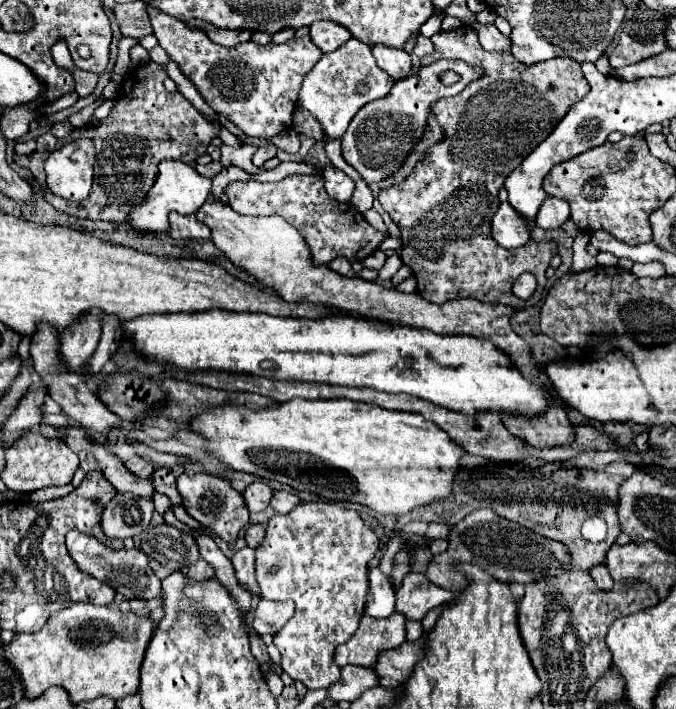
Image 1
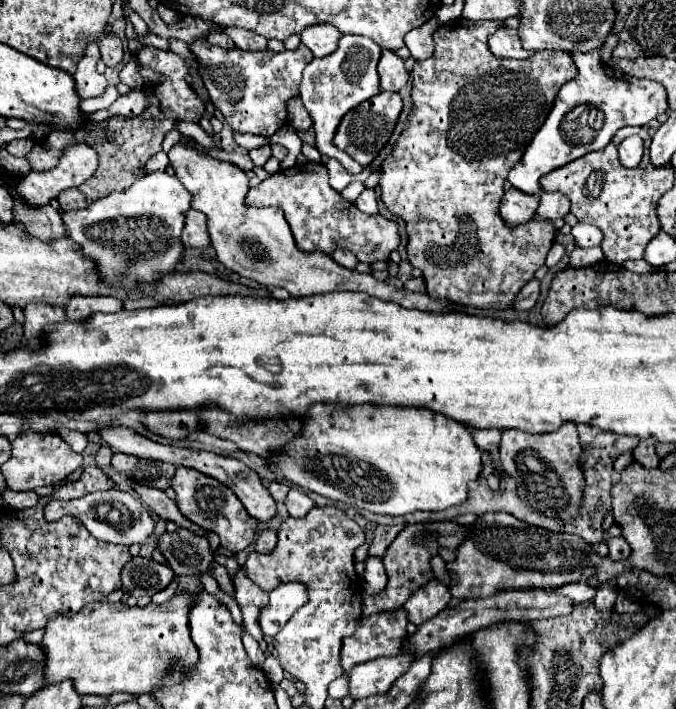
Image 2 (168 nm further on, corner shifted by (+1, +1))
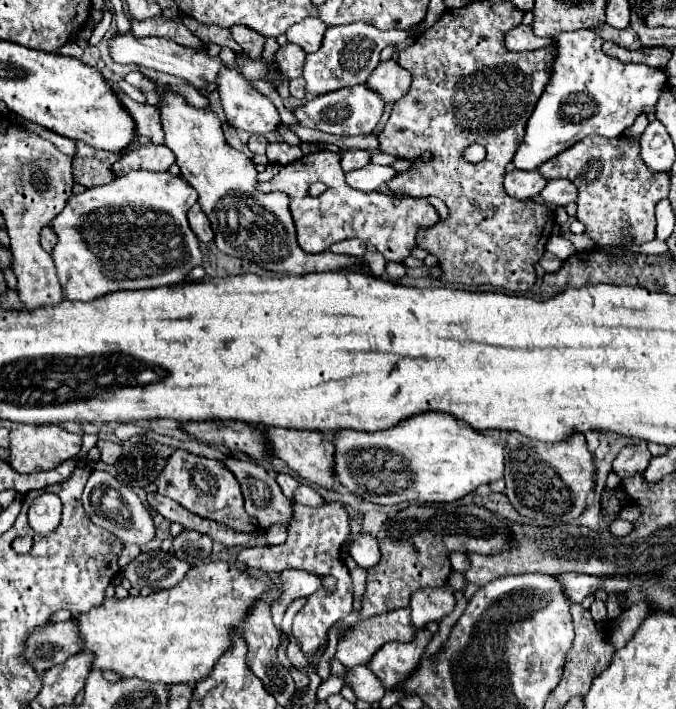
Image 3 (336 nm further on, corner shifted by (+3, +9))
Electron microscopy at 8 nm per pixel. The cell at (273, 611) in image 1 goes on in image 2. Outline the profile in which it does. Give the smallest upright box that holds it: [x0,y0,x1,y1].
[260,582,308,636]

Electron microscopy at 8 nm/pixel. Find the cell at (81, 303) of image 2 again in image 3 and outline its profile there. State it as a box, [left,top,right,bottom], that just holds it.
[52,170,202,302]

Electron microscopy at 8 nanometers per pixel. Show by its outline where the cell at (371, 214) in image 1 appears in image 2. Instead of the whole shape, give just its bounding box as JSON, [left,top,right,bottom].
[354,188,378,214]

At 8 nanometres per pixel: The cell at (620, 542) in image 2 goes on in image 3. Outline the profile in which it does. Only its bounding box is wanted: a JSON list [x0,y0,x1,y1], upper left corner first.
[610,520,633,537]

